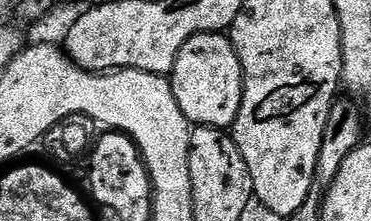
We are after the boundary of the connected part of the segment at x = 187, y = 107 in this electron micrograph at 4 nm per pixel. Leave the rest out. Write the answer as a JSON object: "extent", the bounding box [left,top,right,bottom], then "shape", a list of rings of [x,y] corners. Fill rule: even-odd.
{"extent":[168,32,242,131],"shape":[[[225,32],[201,33],[188,39],[188,43],[180,47],[180,55],[168,80],[176,95],[176,103],[191,126],[207,125],[226,131],[238,118],[242,102],[242,68],[234,45]]]}

